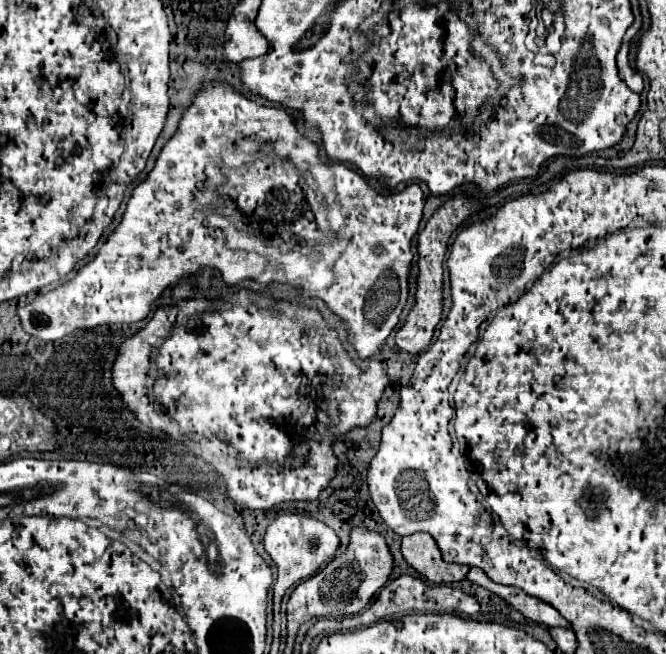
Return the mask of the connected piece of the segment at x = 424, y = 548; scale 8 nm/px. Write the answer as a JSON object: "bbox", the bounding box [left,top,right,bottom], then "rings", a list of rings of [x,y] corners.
{"bbox":[402,534,468,584],"rings":[[[410,534],[402,538],[404,560],[424,578],[434,584],[460,582],[468,574],[468,566],[446,564],[440,556],[440,550],[430,534]]]}

